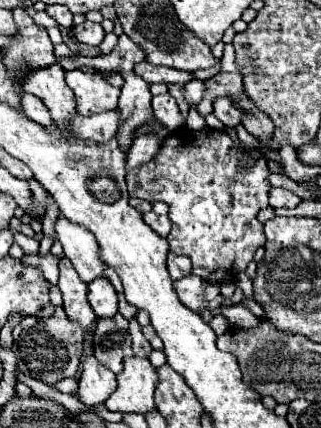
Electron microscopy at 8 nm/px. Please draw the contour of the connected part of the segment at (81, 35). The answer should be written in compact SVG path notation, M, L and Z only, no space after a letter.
M91 21L75 25L73 33L81 43L87 43L87 45L99 45L103 41L103 37L105 37L103 27L99 23L91 23Z

